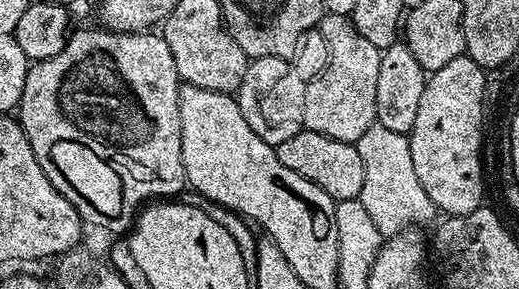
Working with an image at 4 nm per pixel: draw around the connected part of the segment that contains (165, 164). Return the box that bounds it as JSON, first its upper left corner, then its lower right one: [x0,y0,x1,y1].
[19,29,186,236]

